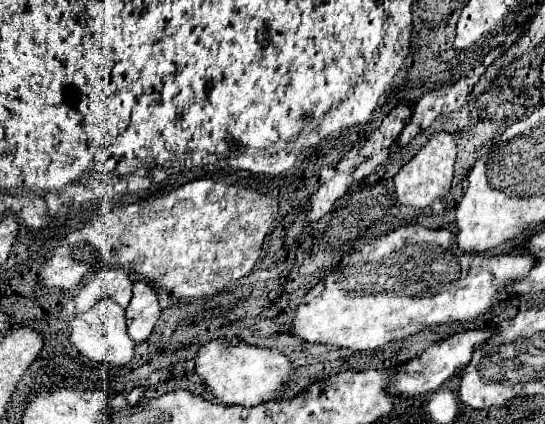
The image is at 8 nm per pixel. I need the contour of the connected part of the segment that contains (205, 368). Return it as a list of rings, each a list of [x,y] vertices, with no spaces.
[[[214,339],[200,347],[194,361],[194,371],[200,381],[214,393],[220,403],[226,405],[258,405],[282,397],[284,379],[292,373],[292,363],[286,355],[274,349],[262,349],[244,341],[220,341]]]

